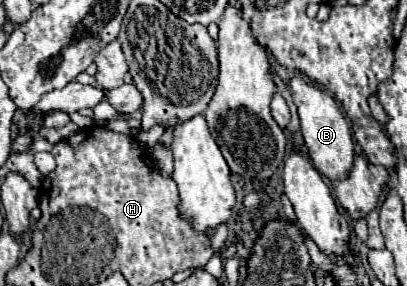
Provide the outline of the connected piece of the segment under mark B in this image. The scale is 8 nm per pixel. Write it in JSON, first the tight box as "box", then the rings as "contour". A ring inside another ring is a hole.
{"box":[289,77,355,181],"contour":[[[291,77],[289,79],[289,91],[293,97],[293,103],[297,105],[297,113],[301,119],[301,135],[305,149],[315,165],[315,169],[325,175],[331,181],[339,181],[347,177],[355,151],[353,151],[353,139],[351,139],[351,129],[343,117],[343,113],[337,107],[337,101],[323,89],[315,87],[303,77]]]}

